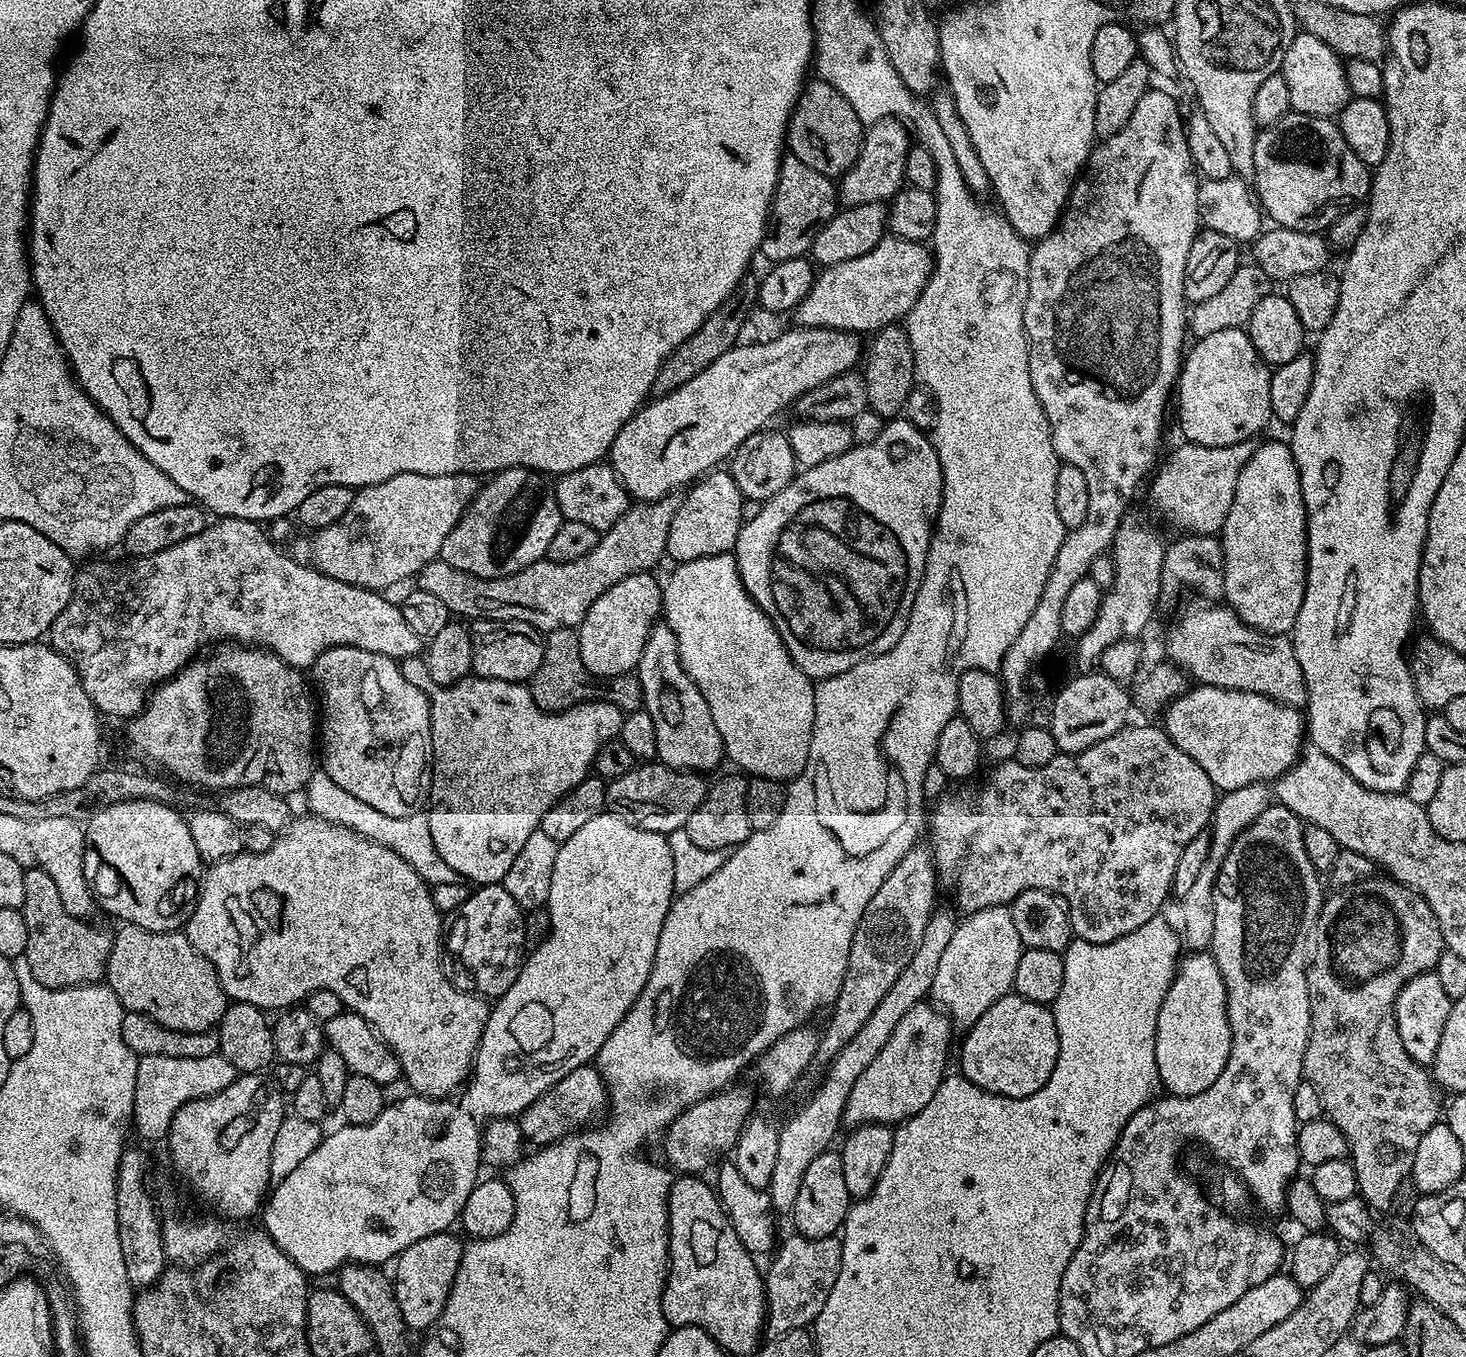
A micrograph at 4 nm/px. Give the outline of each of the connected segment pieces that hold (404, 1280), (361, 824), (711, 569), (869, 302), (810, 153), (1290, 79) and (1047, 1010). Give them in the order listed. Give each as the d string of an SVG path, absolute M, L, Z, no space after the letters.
M451 1231L430 1234L430 1238L422 1238L422 1242L414 1242L406 1246L406 1250L402 1250L394 1261L398 1310L402 1310L402 1318L410 1330L416 1328L427 1330L444 1313L446 1298L450 1298L450 1290L458 1274L465 1245L463 1239L459 1240L452 1235Z
M322 770L313 771L312 777L308 779L306 793L308 792L307 811L311 815L317 816L320 820L325 820L331 824L341 824L398 854L398 858L406 858L410 866L429 886L441 884L442 882L461 882L462 878L450 866L446 866L446 861L442 859L442 854L438 854L438 846L434 846L434 838L430 838L430 822L427 811L421 810L410 814L406 818L390 818L390 814L381 814L379 810L374 810L374 806L366 806L359 798L354 798L354 794L346 794L335 782Z
M732 552L714 554L710 558L694 558L685 564L677 563L675 567L676 569L673 570L668 584L666 580L662 588L664 594L662 620L670 630L674 630L674 634L678 638L678 654L682 666L686 670L686 674L690 674L694 686L698 686L698 690L702 690L702 698L706 698L706 706L710 706L710 718L714 718L714 726L718 726L718 734L724 743L725 757L729 761L733 760L741 768L737 768L741 773L752 778L761 776L762 778L770 778L781 782L795 780L796 777L802 774L810 754L810 742L814 730L814 706L816 705L814 702L816 689L813 681L792 661L782 638L778 634L778 630L770 622L768 615L750 598L750 594L744 588L740 571L736 565L736 558Z
M885 234L878 246L874 246L874 250L869 250L867 254L850 258L850 262L824 268L812 283L810 294L806 294L806 298L802 298L800 305L794 309L795 323L801 328L833 328L853 334L875 334L881 328L895 325L907 317L932 276L933 263L934 257L927 243L919 244L913 240Z
M812 78L804 85L792 116L788 120L786 148L791 155L797 156L806 166L818 170L818 174L826 174L839 178L852 169L858 158L860 147L864 141L866 125L854 114L854 106L830 86L830 82Z
M1297 31L1290 42L1290 50L1286 50L1286 58L1282 58L1279 71L1284 76L1290 93L1291 111L1311 116L1339 117L1350 99L1344 66L1345 61L1340 53L1331 49L1322 39L1308 32Z
M1009 994L994 1002L994 1006L990 1006L990 1010L986 1010L986 1014L982 1014L982 1018L978 1018L978 1022L974 1022L963 1036L964 1045L960 1048L959 1071L970 1082L974 1082L974 1086L990 1094L1008 1096L1012 1100L1034 1094L1042 1090L1042 1086L1046 1086L1058 1062L1060 1035L1052 1017L1051 1007L1035 1004L1015 994Z

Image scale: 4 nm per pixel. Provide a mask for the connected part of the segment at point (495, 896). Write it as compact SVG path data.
M503 883L499 884L481 884L475 890L469 891L466 902L462 905L459 912L455 913L454 919L456 920L452 924L452 929L447 929L446 932L446 952L453 956L466 971L472 975L472 980L476 985L474 985L475 991L479 995L485 998L499 998L502 994L506 994L506 990L510 990L510 986L514 986L514 982L518 978L518 974L522 970L524 961L526 959L526 945L524 942L524 918L526 912L525 909L518 906L518 902L514 902L514 898L510 898L510 894L506 894Z

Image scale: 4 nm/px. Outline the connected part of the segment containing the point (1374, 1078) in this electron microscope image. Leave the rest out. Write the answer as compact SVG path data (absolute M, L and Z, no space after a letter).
M1369 878L1360 880L1349 888L1340 888L1336 893L1325 899L1324 905L1320 907L1320 916L1316 919L1314 939L1310 944L1310 959L1308 961L1308 997L1310 998L1310 1034L1306 1042L1306 1054L1304 1055L1303 1079L1309 1080L1318 1090L1318 1098L1322 1098L1324 1116L1343 1134L1344 1141L1348 1144L1348 1156L1356 1171L1356 1187L1358 1195L1369 1209L1384 1212L1396 1200L1396 1191L1411 1177L1414 1166L1414 1150L1418 1150L1418 1142L1422 1142L1422 1134L1430 1130L1430 1126L1438 1123L1442 1116L1442 1104L1436 1101L1437 1085L1434 1083L1429 1069L1410 1058L1406 1054L1406 1046L1402 1046L1402 1038L1396 1033L1396 1015L1394 1006L1396 998L1402 986L1410 982L1410 978L1419 976L1421 972L1431 972L1435 969L1440 955L1446 951L1444 939L1440 933L1438 922L1434 918L1434 910L1430 910L1428 903L1413 892L1411 888L1400 884L1391 878Z

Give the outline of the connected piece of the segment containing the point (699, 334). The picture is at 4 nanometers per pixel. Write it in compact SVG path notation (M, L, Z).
M746 274L741 278L740 285L726 298L726 302L722 302L722 306L718 306L718 310L714 310L714 314L710 314L710 318L706 318L706 322L702 322L702 326L698 326L698 330L690 334L690 338L686 338L686 342L682 342L682 346L675 348L660 364L658 374L652 383L651 395L665 396L678 390L678 386L686 386L686 382L690 382L690 378L695 378L697 374L702 374L702 370L706 370L710 362L722 358L726 350L736 347L741 339L740 331L748 320L748 311L751 310L752 304L754 308L757 300L757 277Z

